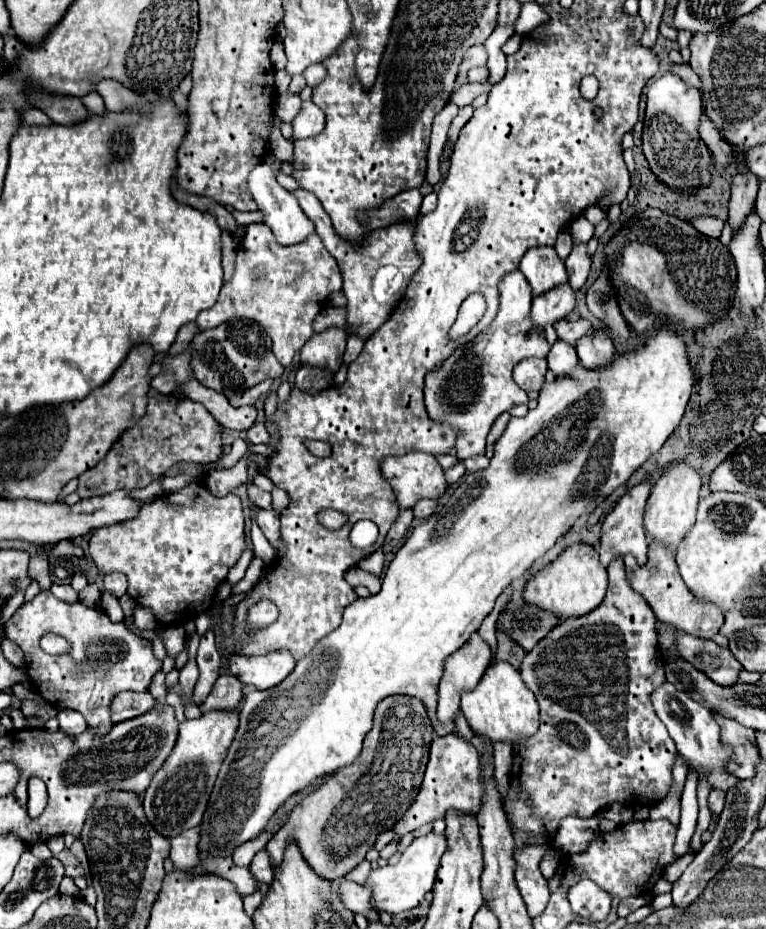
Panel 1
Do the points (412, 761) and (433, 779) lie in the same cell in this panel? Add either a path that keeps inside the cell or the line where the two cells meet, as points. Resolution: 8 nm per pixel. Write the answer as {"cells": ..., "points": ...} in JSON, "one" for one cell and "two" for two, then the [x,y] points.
{"cells":"two","points":[[392,830],[398,819],[405,815],[406,809],[411,807],[413,800],[418,796],[428,764],[430,747],[436,734]]}

